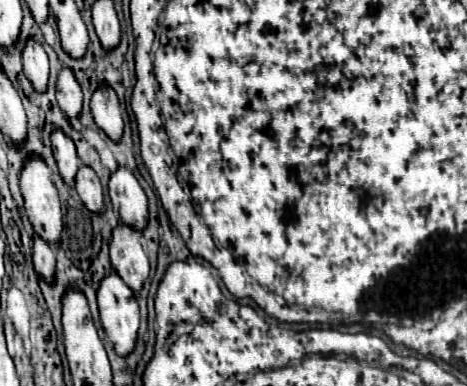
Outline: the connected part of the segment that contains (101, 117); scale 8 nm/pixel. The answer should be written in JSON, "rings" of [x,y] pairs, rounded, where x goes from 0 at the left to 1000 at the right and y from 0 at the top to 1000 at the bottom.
{"rings":[[[212,228],[195,254],[195,290],[203,321],[242,363],[255,368],[263,352],[263,301],[251,244],[242,228]]]}

